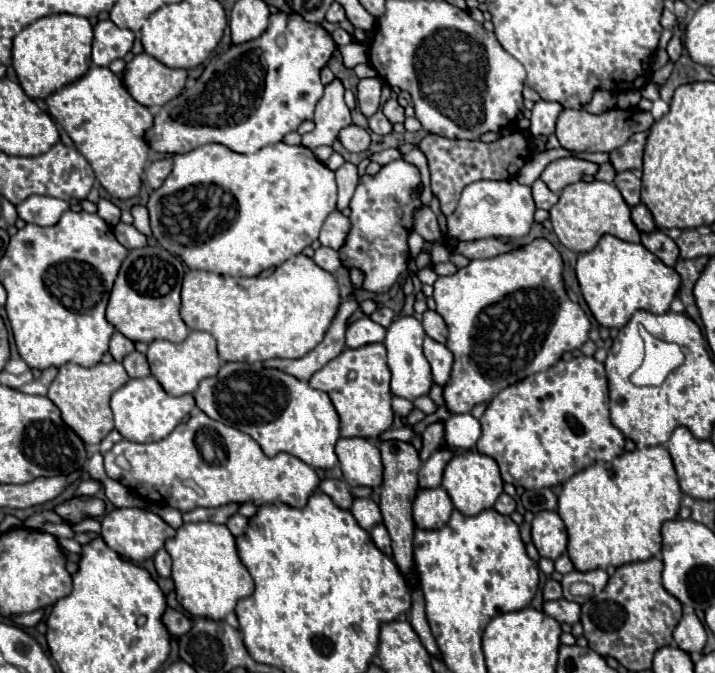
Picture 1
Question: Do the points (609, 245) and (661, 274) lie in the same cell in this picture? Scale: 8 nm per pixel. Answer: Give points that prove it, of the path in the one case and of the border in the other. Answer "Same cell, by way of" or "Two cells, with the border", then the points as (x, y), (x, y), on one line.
Same cell, by way of (614, 242), (625, 259), (658, 270)

